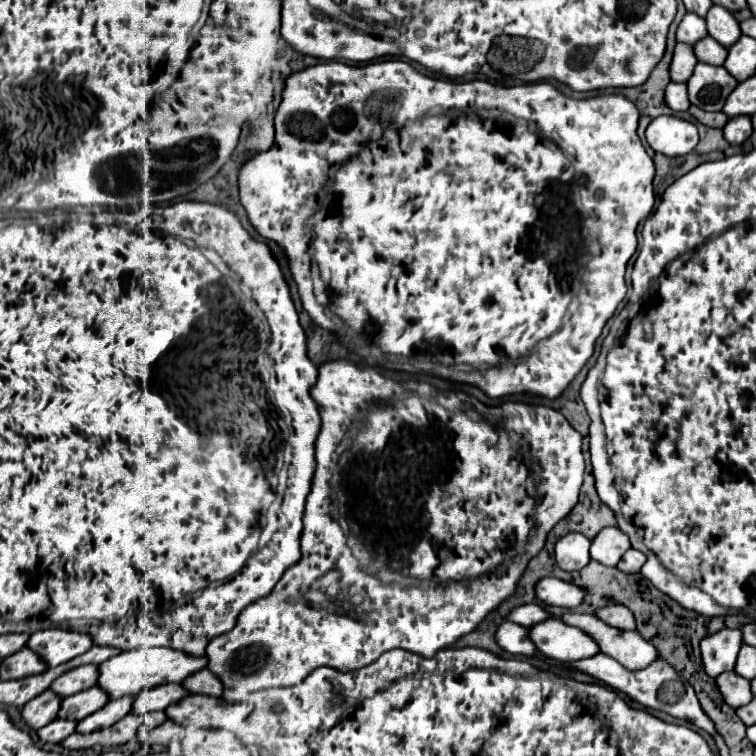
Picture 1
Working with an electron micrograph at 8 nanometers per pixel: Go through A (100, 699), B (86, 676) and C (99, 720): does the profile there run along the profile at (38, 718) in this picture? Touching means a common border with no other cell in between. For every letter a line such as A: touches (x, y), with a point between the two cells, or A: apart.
A: touches (59, 707)
B: touches (57, 692)
C: apart

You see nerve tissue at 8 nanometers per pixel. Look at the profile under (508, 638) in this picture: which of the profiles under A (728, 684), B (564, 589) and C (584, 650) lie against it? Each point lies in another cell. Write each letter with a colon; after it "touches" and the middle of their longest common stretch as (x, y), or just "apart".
A: apart
B: apart
C: touches (533, 640)

